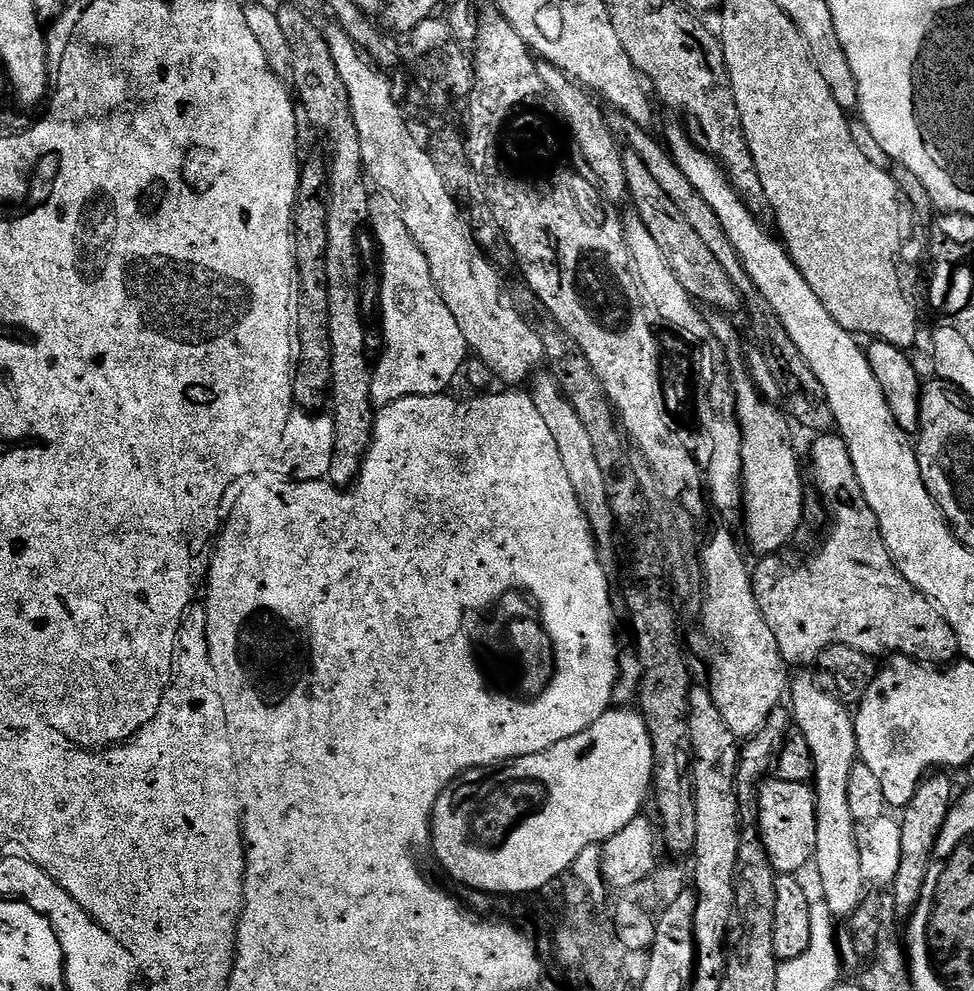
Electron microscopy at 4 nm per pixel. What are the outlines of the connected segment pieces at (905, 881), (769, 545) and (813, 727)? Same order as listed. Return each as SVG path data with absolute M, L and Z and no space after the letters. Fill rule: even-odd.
M929 774L920 781L914 798L910 798L910 802L902 809L902 815L899 817L902 834L902 860L898 862L898 874L890 885L890 892L896 895L897 910L904 914L911 913L922 894L922 886L926 882L926 874L932 861L934 846L938 842L938 834L954 803L953 785L954 780L951 775Z
M740 370L740 373L737 371L733 375L732 393L736 395L736 420L740 423L742 434L742 529L748 535L748 544L757 552L757 557L774 556L783 553L783 548L795 538L796 531L805 523L806 476L800 473L800 460L792 445L793 425L775 403L764 399L747 371Z
M815 675L800 676L791 681L790 702L791 719L794 721L795 731L806 738L806 746L812 755L812 770L814 773L814 791L816 794L816 854L814 869L820 875L820 888L824 891L822 900L828 904L833 917L851 917L852 913L865 903L864 888L866 881L862 874L860 851L856 841L858 821L850 814L850 770L858 762L856 751L856 721L849 705L845 701L827 692Z

